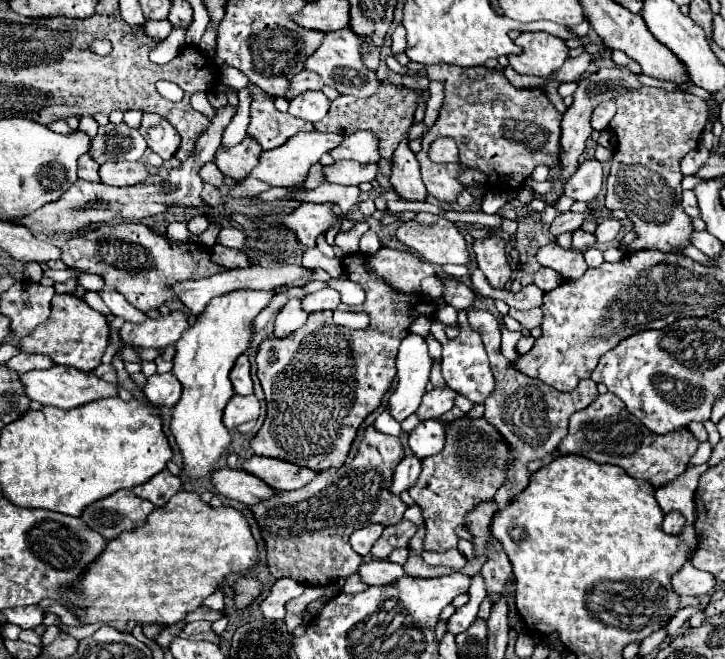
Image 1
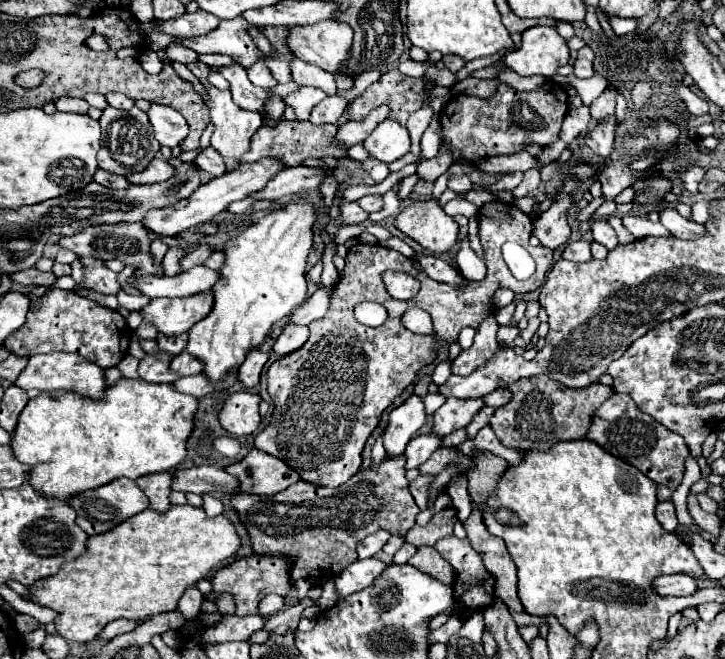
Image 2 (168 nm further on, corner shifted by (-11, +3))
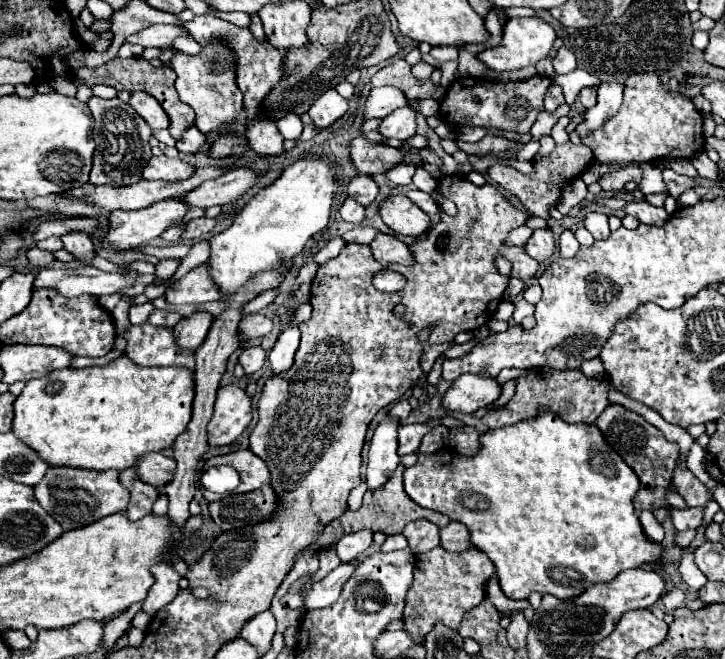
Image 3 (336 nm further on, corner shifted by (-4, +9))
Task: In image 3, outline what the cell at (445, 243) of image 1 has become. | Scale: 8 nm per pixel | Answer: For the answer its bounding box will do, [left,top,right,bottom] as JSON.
[380,195,434,239]

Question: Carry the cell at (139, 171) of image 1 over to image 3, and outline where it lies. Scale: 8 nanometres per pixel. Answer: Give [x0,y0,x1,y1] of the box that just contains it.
[142,155,194,181]

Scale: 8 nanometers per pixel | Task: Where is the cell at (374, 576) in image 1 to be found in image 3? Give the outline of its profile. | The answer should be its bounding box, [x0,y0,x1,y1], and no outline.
[304,563,356,609]

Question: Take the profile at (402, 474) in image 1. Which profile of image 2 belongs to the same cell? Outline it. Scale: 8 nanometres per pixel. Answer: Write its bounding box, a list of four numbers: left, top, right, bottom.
[405,433,439,469]

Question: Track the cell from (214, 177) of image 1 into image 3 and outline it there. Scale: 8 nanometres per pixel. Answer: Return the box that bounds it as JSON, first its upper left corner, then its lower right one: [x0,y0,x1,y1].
[176,127,206,155]

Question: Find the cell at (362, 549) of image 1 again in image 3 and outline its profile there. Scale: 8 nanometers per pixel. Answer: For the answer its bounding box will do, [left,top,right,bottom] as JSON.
[336,529,374,561]

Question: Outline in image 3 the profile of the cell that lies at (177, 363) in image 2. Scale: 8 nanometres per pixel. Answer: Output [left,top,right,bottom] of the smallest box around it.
[174,313,212,351]

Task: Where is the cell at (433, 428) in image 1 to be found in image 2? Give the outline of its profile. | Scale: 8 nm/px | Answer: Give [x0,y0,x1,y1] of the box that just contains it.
[433,397,485,437]

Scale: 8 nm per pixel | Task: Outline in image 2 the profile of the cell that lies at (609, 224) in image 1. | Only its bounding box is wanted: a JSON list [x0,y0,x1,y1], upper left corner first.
[623,215,671,239]

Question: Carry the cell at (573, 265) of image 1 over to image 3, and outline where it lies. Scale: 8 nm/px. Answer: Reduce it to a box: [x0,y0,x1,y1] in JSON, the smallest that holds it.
[558,231,580,257]

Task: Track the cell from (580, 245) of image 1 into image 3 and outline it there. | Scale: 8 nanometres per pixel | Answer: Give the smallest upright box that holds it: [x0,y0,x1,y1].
[584,211,610,239]

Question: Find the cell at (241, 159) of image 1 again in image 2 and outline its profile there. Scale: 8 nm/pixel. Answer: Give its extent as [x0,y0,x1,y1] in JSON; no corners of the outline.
[203,87,263,161]

